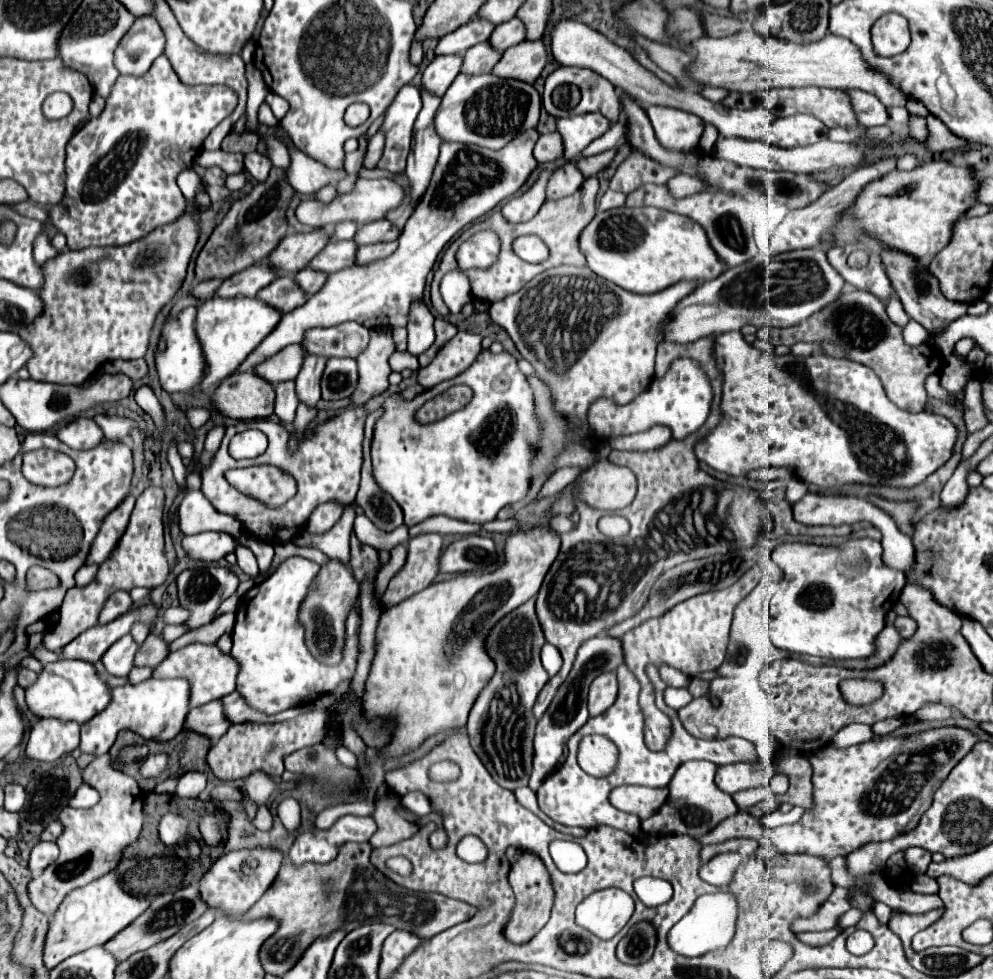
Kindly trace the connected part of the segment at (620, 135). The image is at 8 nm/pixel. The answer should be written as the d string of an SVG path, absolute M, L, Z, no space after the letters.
M619 120L601 137L591 142L583 151L583 156L591 156L615 148L626 136L626 123Z

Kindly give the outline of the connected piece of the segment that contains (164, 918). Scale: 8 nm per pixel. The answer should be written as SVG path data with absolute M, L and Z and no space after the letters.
M186 886L182 890L176 890L172 894L162 894L156 900L152 900L150 908L138 916L130 926L126 926L118 936L114 936L110 942L104 944L104 948L108 952L112 952L116 956L118 962L130 958L132 954L140 952L140 950L148 950L150 946L174 936L182 926L194 922L196 918L202 916L202 912L206 912L206 902L200 896L200 890L196 886Z

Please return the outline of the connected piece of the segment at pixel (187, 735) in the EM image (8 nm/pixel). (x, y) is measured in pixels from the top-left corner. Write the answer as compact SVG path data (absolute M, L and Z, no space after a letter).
M182 730L176 738L168 742L156 742L148 740L150 752L166 752L170 756L170 766L168 766L168 776L182 776L184 772L198 770L204 772L208 768L206 756L210 748L210 740L198 732L192 730Z

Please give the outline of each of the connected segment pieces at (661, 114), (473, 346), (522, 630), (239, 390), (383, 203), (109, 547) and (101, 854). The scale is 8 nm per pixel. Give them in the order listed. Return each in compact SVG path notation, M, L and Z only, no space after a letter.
M648 106L646 114L654 126L656 140L672 152L690 152L698 146L704 122L684 110Z
M458 332L454 340L450 340L448 346L444 346L426 368L418 370L418 384L422 384L424 388L432 388L438 382L464 372L482 352L480 342L482 336L478 334Z
M532 598L518 610L512 610L492 628L492 632L488 632L484 648L496 664L496 672L488 686L478 694L466 728L472 748L492 778L508 790L528 784L528 776L532 772L534 730L538 724L532 708L540 690L550 678L540 662L540 648L546 640L534 612L534 602L536 600Z
M252 372L228 376L212 396L216 408L236 420L268 418L274 398L274 386Z
M360 178L360 180L356 180L356 188L352 188L352 192L348 192L344 196L336 196L330 204L324 204L316 198L300 202L300 208L296 210L296 216L298 216L300 224L312 226L312 228L324 228L328 224L334 226L334 224L344 222L344 220L356 220L360 224L366 224L366 222L384 218L384 214L388 210L396 208L402 202L402 198L404 198L404 192L394 180L388 180L388 178L364 180L364 178Z
M128 494L128 498L120 504L120 508L116 508L114 512L110 512L104 518L104 524L102 524L94 544L92 544L92 550L88 554L86 564L102 564L102 560L108 560L112 550L118 546L122 532L128 526L128 518L130 518L132 508L134 508L134 496Z
M110 754L98 756L84 770L84 782L100 792L100 802L90 810L64 808L64 812L60 812L58 820L64 824L64 832L56 840L56 844L60 846L60 856L28 884L32 904L46 916L52 916L56 912L70 890L82 888L84 884L90 884L92 880L112 872L118 866L122 852L140 838L144 826L142 790L132 776L118 768Z

